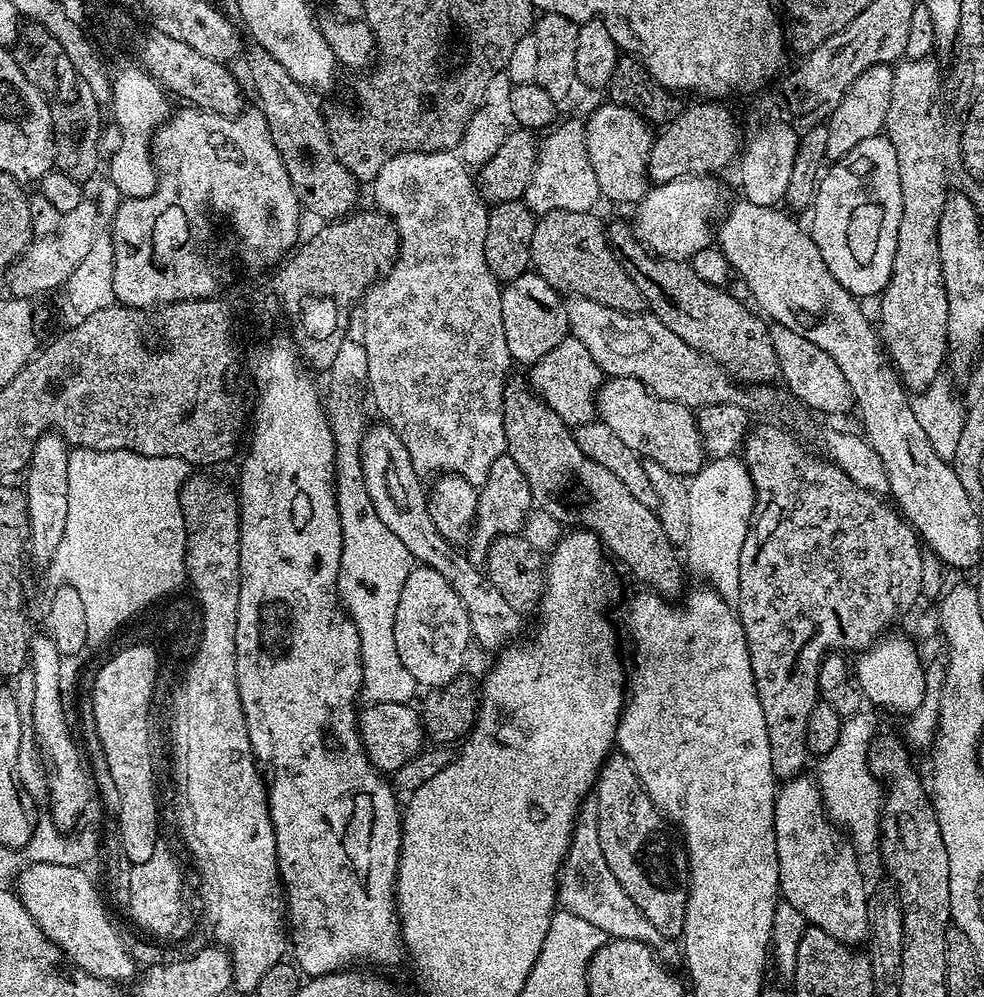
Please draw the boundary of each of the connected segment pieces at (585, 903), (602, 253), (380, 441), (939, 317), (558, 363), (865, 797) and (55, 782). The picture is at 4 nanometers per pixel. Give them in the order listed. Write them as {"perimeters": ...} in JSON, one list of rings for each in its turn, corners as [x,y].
{"perimeters":[[[[581,807],[576,816],[572,841],[558,877],[558,904],[563,911],[590,922],[590,926],[598,926],[605,937],[647,944],[664,962],[678,956],[677,941],[663,936],[661,932],[654,930],[654,926],[650,926],[646,914],[642,914],[642,910],[634,906],[634,898],[630,898],[630,894],[622,890],[618,878],[614,878],[614,870],[606,866],[602,842],[598,842],[598,814],[595,807]]],[[[574,210],[543,213],[536,221],[530,242],[531,267],[561,293],[585,296],[614,310],[640,312],[645,307],[642,294],[608,244],[605,221],[600,221],[596,215],[595,211]]],[[[376,422],[373,428],[371,425],[365,431],[364,441],[360,443],[360,457],[362,474],[366,478],[366,494],[370,494],[374,510],[378,510],[378,518],[382,518],[383,524],[399,538],[402,546],[410,550],[417,565],[438,570],[442,578],[452,584],[458,598],[462,598],[462,606],[466,606],[472,640],[484,648],[495,650],[515,641],[512,639],[520,632],[521,613],[515,612],[510,602],[502,598],[498,586],[490,582],[487,571],[472,565],[457,545],[446,542],[446,538],[438,534],[438,526],[434,526],[434,518],[430,518],[425,481],[414,470],[410,454],[406,446],[402,446],[402,438],[398,438],[390,425]]],[[[903,59],[893,67],[893,89],[890,90],[890,107],[886,112],[884,135],[894,146],[898,159],[898,176],[902,187],[902,222],[899,224],[896,256],[892,267],[891,280],[881,293],[880,320],[882,342],[901,379],[913,393],[924,394],[937,383],[936,375],[949,355],[947,309],[945,283],[942,282],[941,259],[938,258],[938,220],[942,206],[948,195],[950,181],[941,167],[940,140],[935,134],[934,123],[930,115],[930,106],[936,103],[938,82],[934,80],[934,68],[929,61]]],[[[570,334],[565,340],[558,342],[558,346],[550,350],[550,354],[531,365],[529,372],[532,373],[527,373],[526,379],[532,391],[541,400],[545,400],[550,410],[554,410],[554,414],[558,414],[558,418],[565,420],[569,426],[589,424],[594,419],[596,391],[606,377],[601,372],[598,362],[594,362],[594,358],[590,356],[590,350],[586,350],[584,343],[578,342],[578,338]]],[[[864,710],[847,717],[841,723],[838,742],[834,742],[834,746],[825,756],[819,757],[818,764],[820,769],[814,772],[814,779],[824,800],[824,810],[832,823],[846,833],[857,853],[875,853],[880,843],[880,817],[876,815],[876,808],[872,808],[872,780],[877,776],[868,769],[868,753],[864,751]]],[[[46,634],[40,636],[33,635],[28,645],[28,658],[30,661],[30,671],[34,678],[34,704],[32,717],[33,734],[36,743],[39,744],[40,755],[43,763],[46,765],[47,771],[50,773],[48,777],[48,798],[47,807],[50,809],[52,820],[61,830],[72,828],[80,820],[80,815],[88,808],[88,790],[90,792],[90,773],[86,767],[85,761],[82,759],[81,749],[78,744],[72,741],[74,732],[68,729],[68,716],[64,713],[64,696],[60,693],[60,663],[62,657],[60,651],[54,646],[54,642]]]]}

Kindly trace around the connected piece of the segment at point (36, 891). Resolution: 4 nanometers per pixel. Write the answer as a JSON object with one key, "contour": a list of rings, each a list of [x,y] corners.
{"contour":[[[25,863],[18,872],[20,901],[26,906],[30,918],[38,922],[42,934],[61,948],[69,964],[99,980],[131,981],[138,972],[136,960],[128,953],[125,937],[116,933],[104,909],[106,900],[101,889],[99,892],[95,882],[83,871],[83,867],[74,865]]]}

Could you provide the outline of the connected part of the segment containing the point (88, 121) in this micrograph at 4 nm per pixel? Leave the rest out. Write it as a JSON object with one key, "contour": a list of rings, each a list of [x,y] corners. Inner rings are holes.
{"contour":[[[28,22],[14,45],[14,55],[22,74],[46,98],[48,117],[52,123],[52,149],[56,155],[55,171],[79,182],[87,182],[96,172],[100,160],[100,112],[102,106],[94,98],[82,74],[74,70],[74,62],[66,58],[66,50],[41,26]]]}

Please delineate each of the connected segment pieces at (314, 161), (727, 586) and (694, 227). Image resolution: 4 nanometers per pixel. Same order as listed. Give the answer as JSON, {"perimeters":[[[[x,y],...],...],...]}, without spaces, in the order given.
{"perimeters":[[[[255,42],[247,45],[248,76],[260,95],[259,111],[264,113],[270,138],[286,166],[286,174],[290,174],[290,182],[294,186],[294,194],[300,200],[300,207],[305,213],[313,212],[324,222],[331,222],[349,215],[350,210],[357,207],[355,176],[338,162],[332,149],[328,122],[325,113],[320,113],[318,105],[312,101],[313,93],[303,88],[294,78],[290,78],[290,70]]],[[[739,455],[727,456],[708,460],[704,467],[698,469],[695,476],[687,481],[687,485],[690,500],[687,563],[692,563],[697,574],[709,580],[705,581],[712,591],[729,602],[735,601],[740,595],[738,566],[742,558],[742,546],[757,507],[756,486],[752,482],[752,475],[746,471]]],[[[684,176],[665,184],[649,187],[640,203],[635,205],[634,235],[649,252],[668,256],[671,260],[687,261],[698,252],[705,251],[714,240],[712,207],[716,204],[713,177]]]]}

